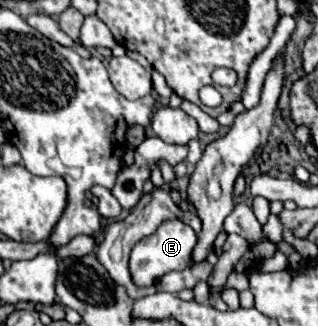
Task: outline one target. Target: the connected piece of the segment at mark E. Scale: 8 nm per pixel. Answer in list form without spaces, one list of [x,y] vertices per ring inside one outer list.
[[[168,220],[164,222],[152,236],[140,240],[134,248],[132,248],[132,254],[130,254],[130,276],[132,276],[132,282],[138,286],[138,288],[144,288],[144,286],[152,286],[158,282],[158,278],[162,278],[164,274],[172,272],[172,270],[184,270],[188,266],[192,266],[192,250],[196,246],[196,234],[194,230],[184,224],[182,220]]]

